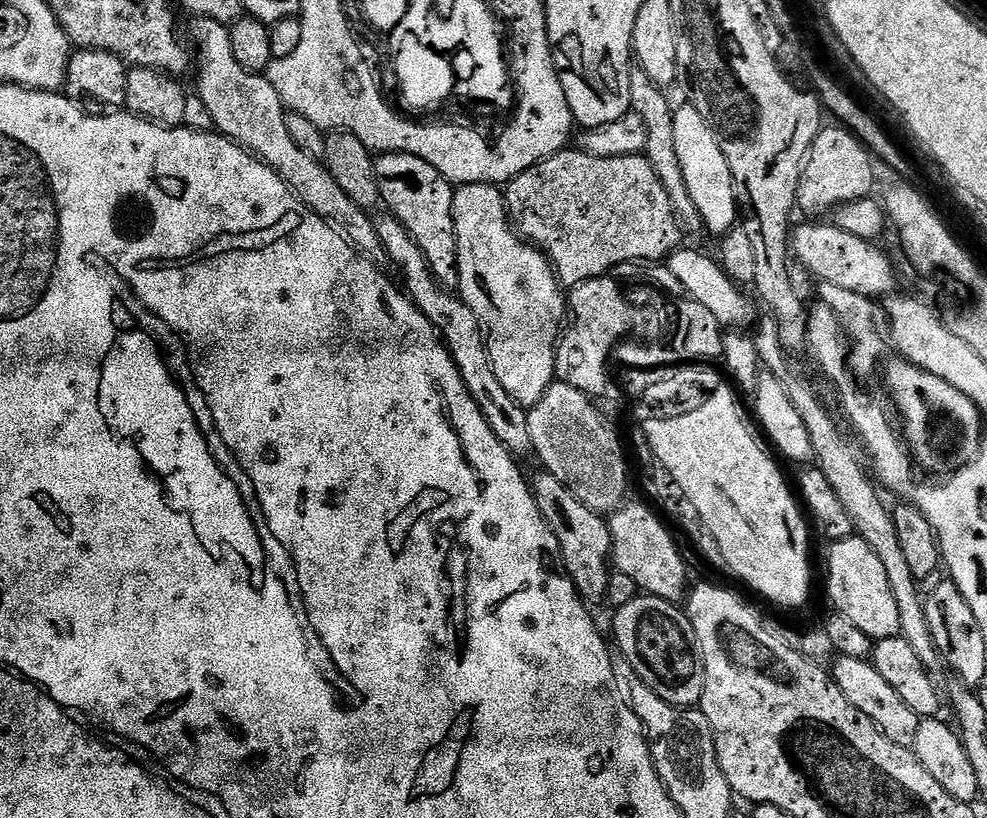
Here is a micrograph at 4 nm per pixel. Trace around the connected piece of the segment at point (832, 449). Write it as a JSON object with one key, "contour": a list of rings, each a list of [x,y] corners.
{"contour":[[[765,318],[760,325],[758,324],[755,325],[757,328],[756,332],[754,331],[754,339],[763,371],[778,378],[778,381],[782,382],[782,386],[786,388],[786,395],[790,397],[790,401],[798,410],[807,430],[810,430],[815,467],[820,468],[822,474],[826,476],[826,481],[830,482],[830,486],[833,487],[834,494],[845,507],[855,535],[859,539],[865,540],[870,546],[870,550],[874,550],[874,554],[878,554],[878,562],[882,562],[882,570],[886,570],[886,582],[890,582],[890,594],[894,594],[894,602],[898,602],[900,636],[906,642],[910,642],[914,654],[918,654],[918,660],[926,666],[926,670],[932,675],[933,680],[943,681],[946,676],[946,665],[930,634],[930,622],[926,618],[926,610],[924,609],[925,597],[922,592],[920,596],[922,584],[911,573],[902,551],[902,545],[898,543],[889,505],[884,505],[883,498],[876,493],[877,485],[874,483],[861,453],[859,451],[856,453],[851,444],[844,440],[835,418],[828,413],[823,398],[816,393],[815,386],[800,373],[799,366],[792,361],[795,359],[782,346],[782,342],[778,338],[778,326],[775,320]]]}

